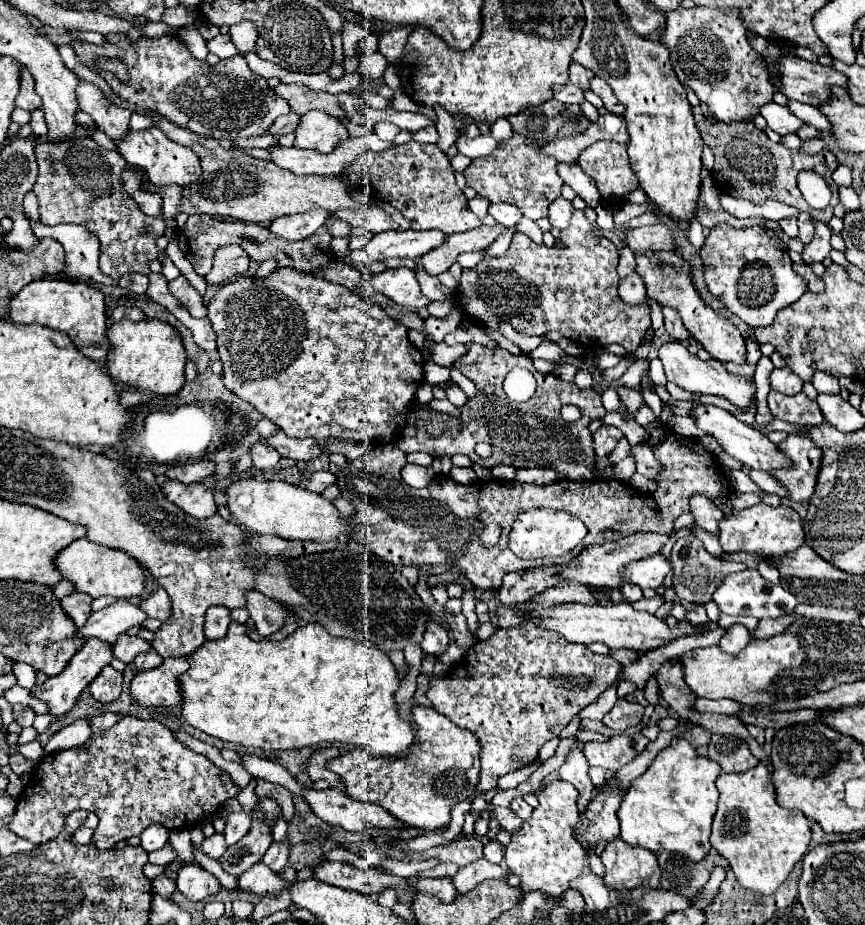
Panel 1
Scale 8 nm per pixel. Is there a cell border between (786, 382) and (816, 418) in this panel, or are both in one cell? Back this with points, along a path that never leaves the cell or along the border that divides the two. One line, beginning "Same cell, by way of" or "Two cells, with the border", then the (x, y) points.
Two cells, with the border (771, 389), (781, 391), (786, 395), (795, 395), (796, 393), (803, 392)

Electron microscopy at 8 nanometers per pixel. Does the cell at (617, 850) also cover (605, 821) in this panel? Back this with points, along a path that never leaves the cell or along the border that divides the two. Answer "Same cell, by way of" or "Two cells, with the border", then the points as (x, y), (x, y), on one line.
Two cells, with the border (599, 856), (606, 848), (606, 845), (619, 836)

